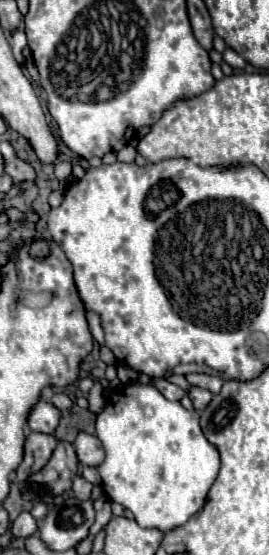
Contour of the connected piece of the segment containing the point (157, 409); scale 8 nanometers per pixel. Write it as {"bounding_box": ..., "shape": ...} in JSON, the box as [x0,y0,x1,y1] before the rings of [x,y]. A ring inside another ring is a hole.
{"bounding_box":[96,382,220,534],"shape":[[[132,382],[110,394],[104,410],[96,418],[96,436],[106,452],[106,460],[98,466],[102,490],[112,502],[130,510],[142,528],[158,528],[166,534],[202,510],[206,494],[220,470],[220,454],[206,440],[196,410],[186,410],[180,402],[166,400],[154,386]]]}

